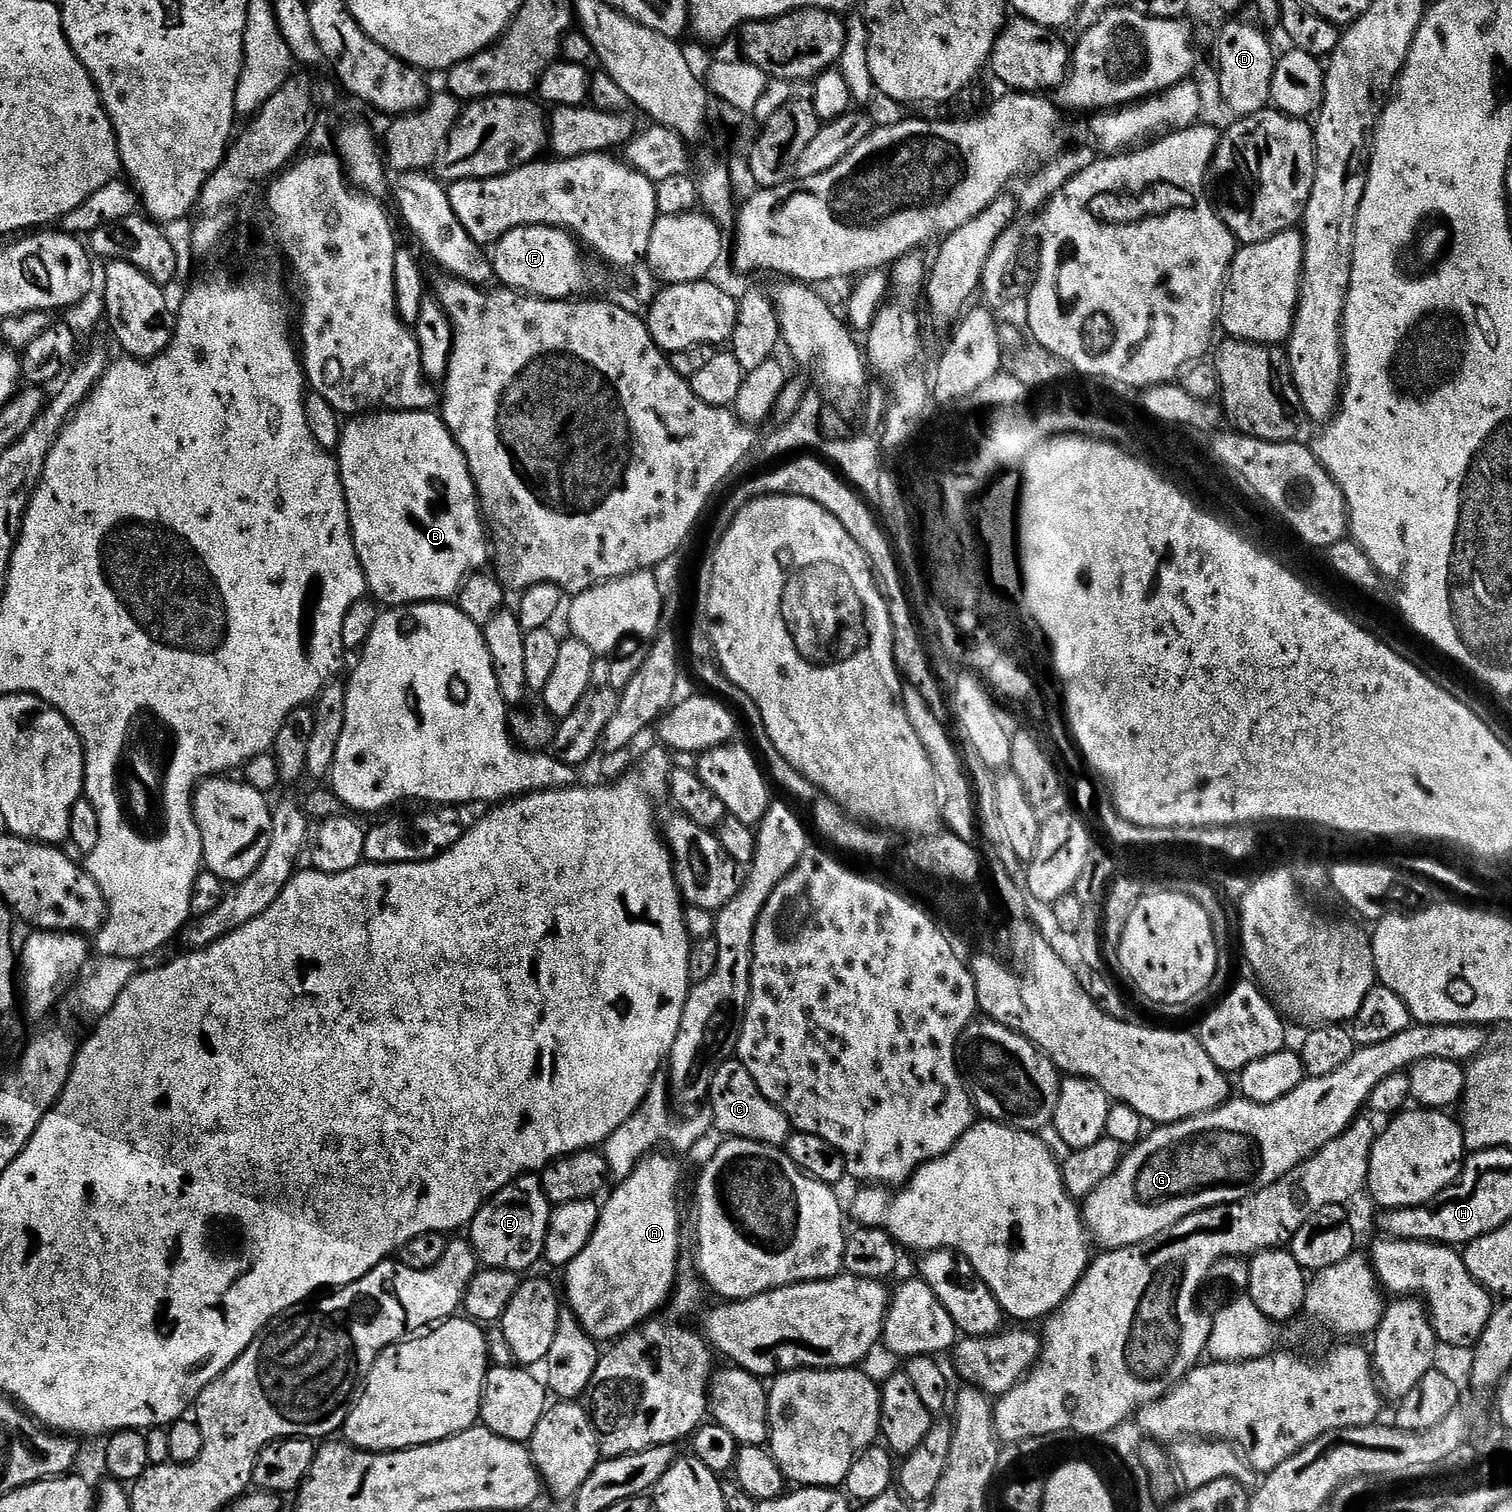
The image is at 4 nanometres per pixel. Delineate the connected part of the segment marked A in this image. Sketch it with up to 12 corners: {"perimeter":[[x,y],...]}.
{"perimeter":[[645,1156],[563,1273],[597,1342],[669,1303],[680,1168]]}

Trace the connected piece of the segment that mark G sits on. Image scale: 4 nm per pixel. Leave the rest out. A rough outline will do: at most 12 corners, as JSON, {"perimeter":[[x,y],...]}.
{"perimeter":[[1413,1023],[1286,1098],[1153,1127],[1083,1200],[1101,1249],[1239,1204],[1361,1115],[1382,1078],[1473,1060]]}

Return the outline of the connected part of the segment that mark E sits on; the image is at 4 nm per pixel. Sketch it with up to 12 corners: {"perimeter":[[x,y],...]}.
{"perimeter":[[536,1174],[478,1210],[470,1243],[484,1268],[541,1263],[554,1205]]}

